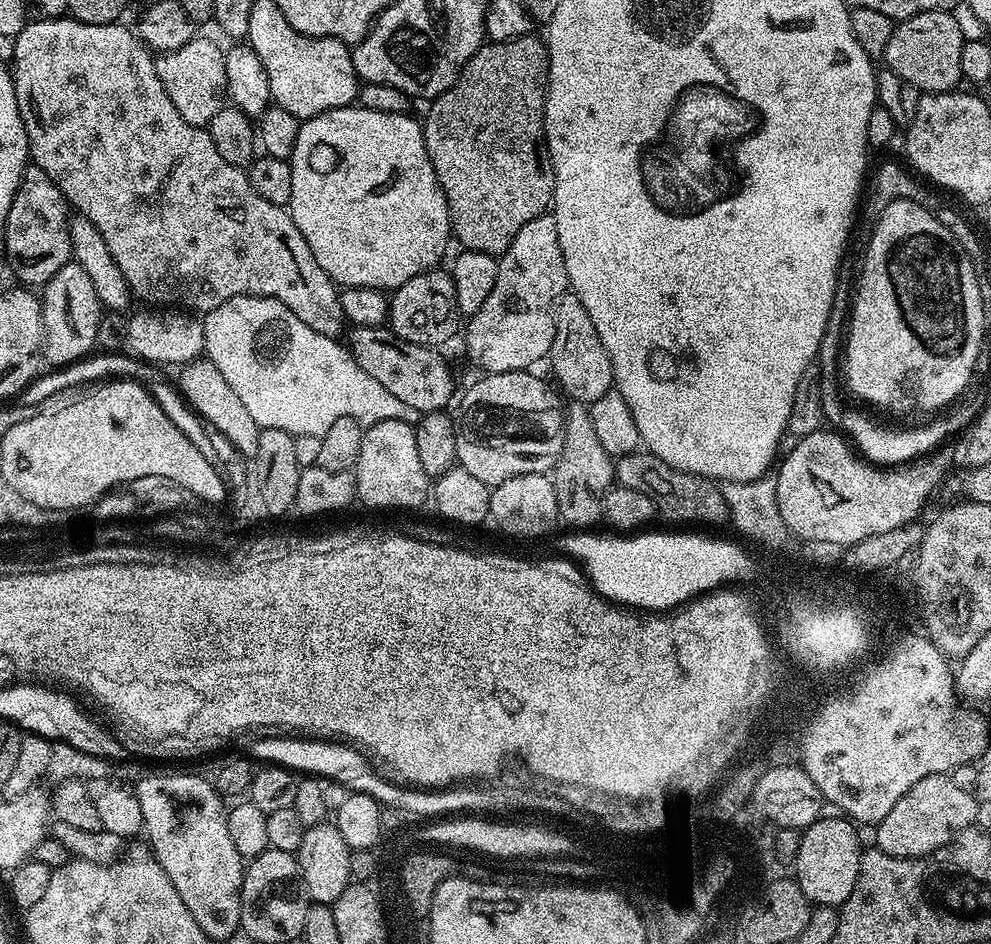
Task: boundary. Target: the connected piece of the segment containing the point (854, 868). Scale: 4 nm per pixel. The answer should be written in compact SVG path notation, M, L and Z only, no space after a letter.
M840 814L821 815L819 821L803 829L798 854L794 861L794 879L806 898L816 906L839 906L844 897L854 890L860 869L860 836L857 825Z

